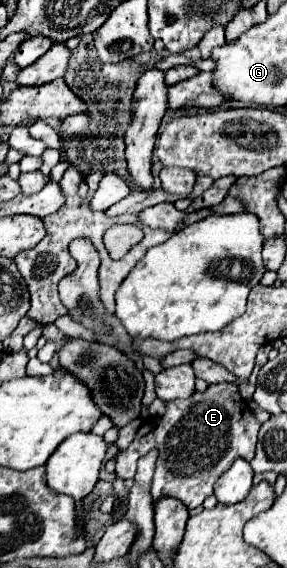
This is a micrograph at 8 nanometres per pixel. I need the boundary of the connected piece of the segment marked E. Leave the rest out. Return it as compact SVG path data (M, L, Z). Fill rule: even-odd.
M237 382L209 384L205 392L193 392L187 400L167 402L167 412L159 418L147 418L127 450L117 454L117 474L133 478L137 458L151 448L159 450L157 468L153 474L153 498L175 496L191 510L203 504L213 494L213 484L231 468L235 458L253 458L259 422L249 404L239 396Z

